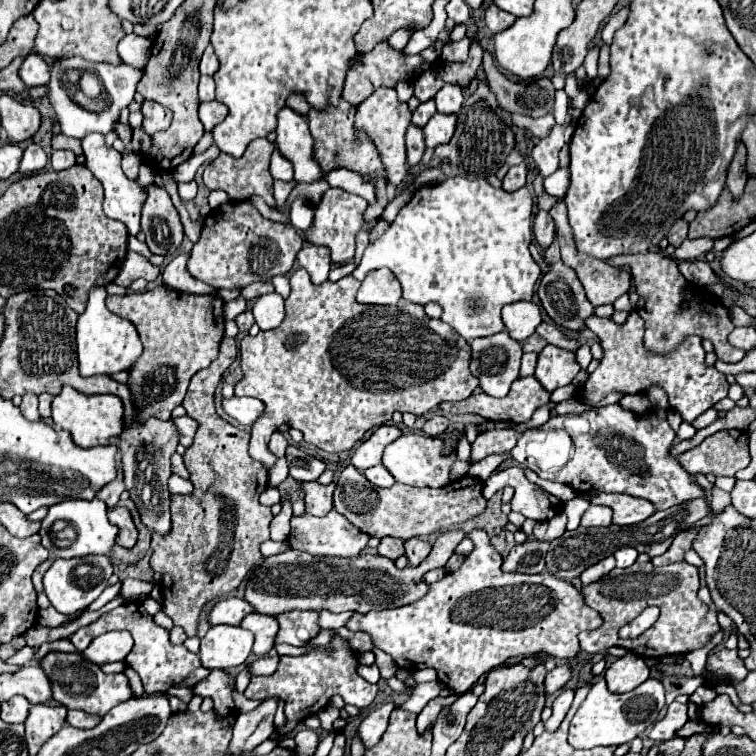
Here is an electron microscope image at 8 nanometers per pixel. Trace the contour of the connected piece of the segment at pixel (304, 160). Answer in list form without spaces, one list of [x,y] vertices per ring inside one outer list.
[[[290,108],[278,114],[276,148],[292,162],[296,182],[314,182],[322,178],[322,170],[314,162],[314,140],[308,130],[308,120]]]

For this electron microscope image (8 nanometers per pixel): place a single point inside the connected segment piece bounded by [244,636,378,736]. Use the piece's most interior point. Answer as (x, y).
(307, 682)

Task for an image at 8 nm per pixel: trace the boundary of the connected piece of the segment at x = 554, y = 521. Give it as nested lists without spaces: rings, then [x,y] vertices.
[[[561,512],[548,521],[548,528],[543,538],[551,542],[553,538],[559,538],[566,531],[567,516]]]

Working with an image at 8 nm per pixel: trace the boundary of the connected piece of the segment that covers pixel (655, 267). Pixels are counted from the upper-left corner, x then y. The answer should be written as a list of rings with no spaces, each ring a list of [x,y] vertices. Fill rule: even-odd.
[[[640,252],[630,256],[614,256],[608,258],[606,264],[630,264],[632,280],[638,292],[638,314],[644,320],[646,336],[644,344],[648,350],[664,354],[668,350],[674,350],[688,334],[696,334],[700,338],[708,338],[714,344],[714,352],[722,362],[740,362],[744,358],[744,350],[730,346],[728,334],[732,332],[732,320],[728,308],[716,298],[708,288],[702,286],[690,286],[690,282],[680,274],[676,260],[662,252]],[[684,290],[692,290],[692,296],[682,296]]]

